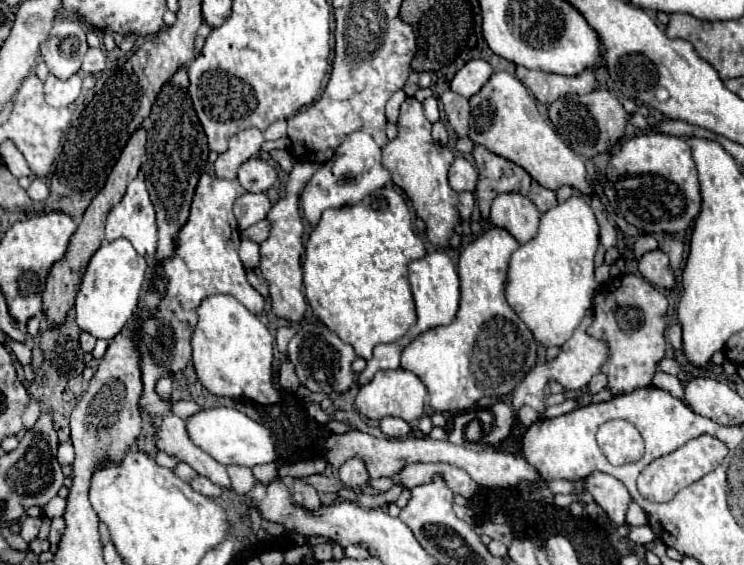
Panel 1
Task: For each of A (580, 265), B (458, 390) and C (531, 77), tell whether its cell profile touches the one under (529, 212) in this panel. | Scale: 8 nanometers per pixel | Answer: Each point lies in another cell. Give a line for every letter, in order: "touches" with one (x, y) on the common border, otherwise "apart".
A: touches (537, 231)
B: touches (508, 233)
C: apart

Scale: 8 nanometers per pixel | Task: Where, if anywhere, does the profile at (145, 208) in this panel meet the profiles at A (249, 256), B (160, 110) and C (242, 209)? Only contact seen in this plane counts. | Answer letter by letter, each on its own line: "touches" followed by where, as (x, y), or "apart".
A: apart
B: touches (154, 211)
C: apart

